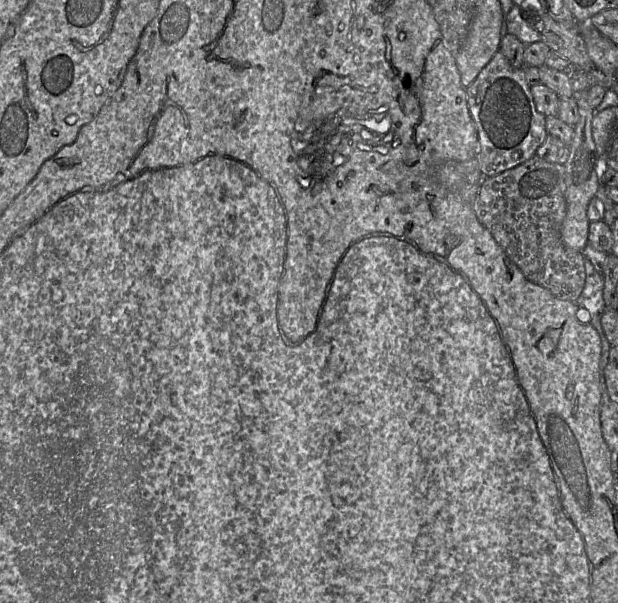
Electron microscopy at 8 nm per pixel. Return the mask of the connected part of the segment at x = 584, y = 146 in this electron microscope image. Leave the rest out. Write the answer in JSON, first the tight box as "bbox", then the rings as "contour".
{"bbox":[563,89,602,251],"contour":[[[584,89],[574,93],[577,101],[580,119],[574,126],[574,137],[569,145],[570,153],[565,166],[565,184],[567,188],[567,213],[563,223],[564,241],[573,249],[583,251],[589,243],[590,220],[587,217],[587,207],[590,200],[596,195],[602,180],[596,173],[596,165],[599,154],[592,134],[592,121],[595,115],[588,102],[589,89]]]}

